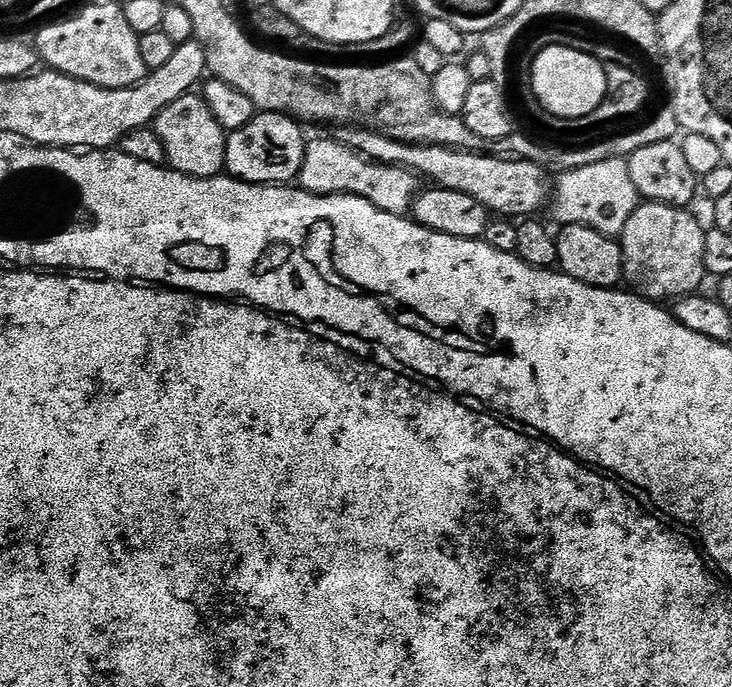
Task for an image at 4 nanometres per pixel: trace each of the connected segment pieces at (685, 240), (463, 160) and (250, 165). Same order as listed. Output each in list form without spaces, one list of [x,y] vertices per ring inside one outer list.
[[[651,202],[641,203],[634,210],[634,214],[630,214],[630,222],[626,222],[624,231],[619,237],[618,243],[620,249],[624,251],[624,280],[627,287],[631,291],[635,292],[637,296],[644,297],[645,300],[651,300],[653,302],[675,302],[680,299],[681,296],[690,296],[701,291],[700,283],[706,280],[706,273],[704,270],[704,233],[706,231],[705,225],[700,225],[694,217],[691,216],[691,211],[682,208],[671,208],[665,204],[654,204]]]
[[[340,126],[335,129],[334,138],[340,144],[347,144],[352,152],[358,152],[367,160],[375,160],[377,164],[393,164],[399,168],[409,168],[417,177],[424,176],[433,185],[458,190],[462,194],[470,194],[486,206],[489,213],[500,218],[532,218],[537,215],[540,207],[547,205],[550,200],[550,172],[543,164],[536,164],[533,160],[518,160],[502,156],[489,156],[478,152],[465,152],[459,148],[443,148],[437,144],[407,144],[386,138],[377,132],[365,128]]]
[[[257,111],[246,126],[228,133],[224,163],[227,175],[247,184],[291,185],[299,177],[308,149],[308,140],[300,128],[301,121],[281,112]]]

